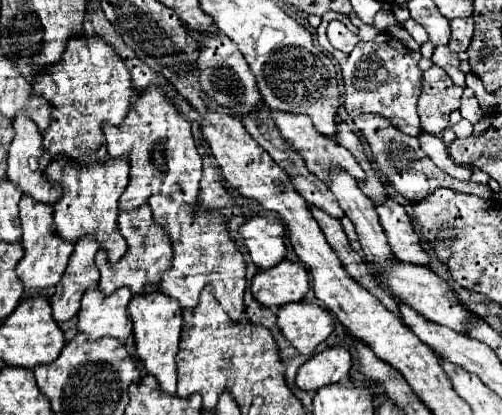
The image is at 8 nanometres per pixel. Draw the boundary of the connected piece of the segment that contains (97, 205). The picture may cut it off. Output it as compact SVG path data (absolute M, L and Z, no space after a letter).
M124 158L106 160L100 166L72 166L72 162L52 160L44 170L46 180L62 188L62 198L54 206L54 228L64 242L78 242L82 236L94 236L108 254L108 264L116 264L126 254L126 242L118 232L118 198L128 184L128 162Z

